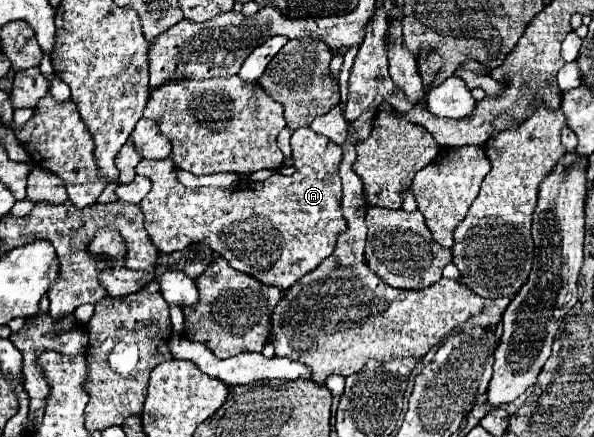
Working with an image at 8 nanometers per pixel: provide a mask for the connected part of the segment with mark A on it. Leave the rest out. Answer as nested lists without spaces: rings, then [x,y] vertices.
[[[298,128],[292,134],[292,158],[296,174],[292,176],[270,176],[264,182],[236,182],[230,188],[196,188],[183,186],[176,178],[178,168],[170,158],[166,160],[142,160],[136,166],[136,174],[148,176],[152,182],[150,192],[142,200],[140,208],[144,214],[144,228],[148,238],[162,254],[184,250],[188,244],[206,244],[216,254],[228,260],[228,264],[244,272],[266,286],[288,290],[304,274],[312,272],[324,258],[334,252],[336,236],[346,230],[346,222],[340,212],[342,184],[338,176],[338,164],[342,160],[342,148],[330,138],[314,132],[312,128]]]

